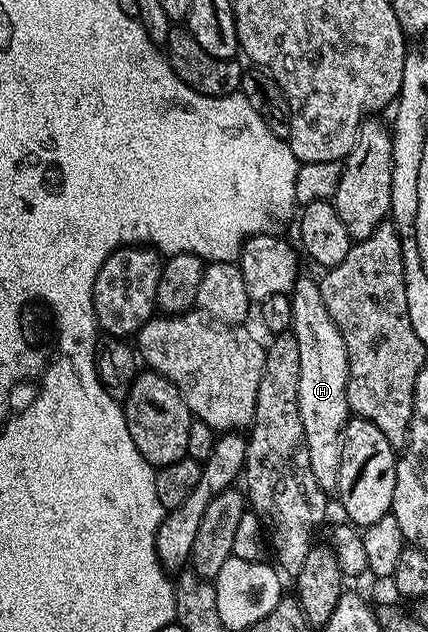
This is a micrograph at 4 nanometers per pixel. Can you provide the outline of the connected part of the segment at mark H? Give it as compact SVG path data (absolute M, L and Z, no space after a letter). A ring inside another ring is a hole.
M298 275L289 301L293 315L291 331L295 342L299 342L299 418L303 418L305 445L311 457L315 482L319 482L324 492L329 494L337 487L341 435L346 422L351 419L347 402L347 346L339 326L335 326L331 314L327 314L327 306L323 306L321 286L316 279Z

